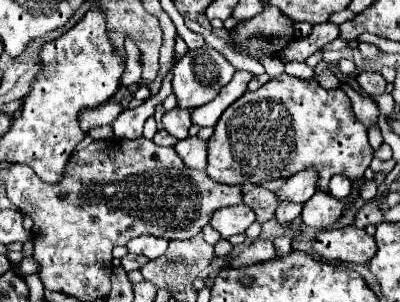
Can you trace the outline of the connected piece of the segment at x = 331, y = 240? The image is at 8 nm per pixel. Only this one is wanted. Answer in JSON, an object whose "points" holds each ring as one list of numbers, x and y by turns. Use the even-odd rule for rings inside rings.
{"points":[[358,227,320,231,314,241,316,255,322,261,342,261,366,265,378,251,376,239]]}

